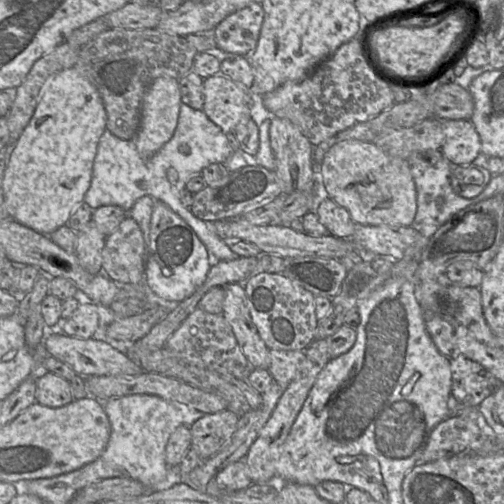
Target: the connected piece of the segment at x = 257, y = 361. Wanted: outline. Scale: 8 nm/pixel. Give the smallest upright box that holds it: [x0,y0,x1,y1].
[223,283,270,369]

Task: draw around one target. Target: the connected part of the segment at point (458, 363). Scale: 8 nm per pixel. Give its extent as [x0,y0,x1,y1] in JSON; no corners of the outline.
[450,358,503,407]

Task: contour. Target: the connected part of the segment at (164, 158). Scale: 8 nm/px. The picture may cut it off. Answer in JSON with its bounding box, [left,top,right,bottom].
[83,103,239,261]

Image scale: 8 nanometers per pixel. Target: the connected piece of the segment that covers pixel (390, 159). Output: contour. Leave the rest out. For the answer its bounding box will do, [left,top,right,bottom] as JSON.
[320,139,417,226]

